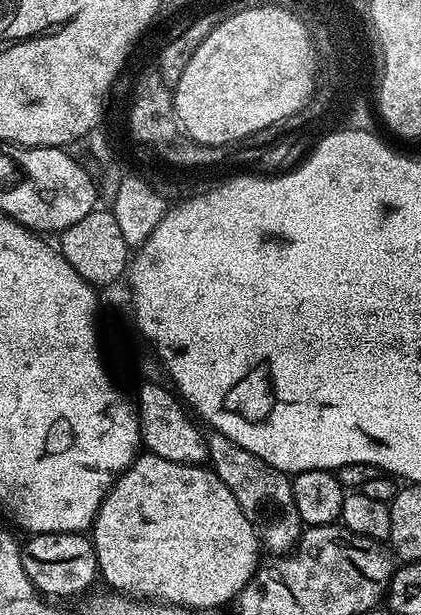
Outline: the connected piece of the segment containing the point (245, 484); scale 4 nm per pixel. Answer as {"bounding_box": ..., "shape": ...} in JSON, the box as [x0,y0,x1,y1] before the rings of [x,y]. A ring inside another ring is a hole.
{"bounding_box":[206,431,303,555],"shape":[[[210,431],[206,435],[206,444],[208,446],[208,454],[210,465],[217,477],[224,482],[229,490],[235,496],[235,500],[239,504],[239,508],[243,510],[247,520],[251,522],[253,528],[257,532],[258,541],[270,551],[272,555],[284,555],[286,552],[292,551],[296,547],[297,541],[303,531],[303,525],[299,518],[299,510],[295,507],[295,498],[293,492],[292,481],[290,477],[279,471],[267,462],[263,462],[261,458],[251,454],[249,450],[245,450],[241,446],[236,446],[229,438],[215,431]]]}

